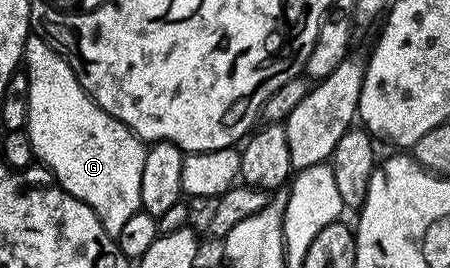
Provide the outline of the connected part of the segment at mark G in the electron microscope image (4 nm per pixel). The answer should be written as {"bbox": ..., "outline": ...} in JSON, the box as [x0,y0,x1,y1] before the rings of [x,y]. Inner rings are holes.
{"bbox":[22,35,147,238],"outline":[[[28,35],[23,47],[22,63],[29,82],[29,114],[25,131],[35,151],[35,160],[50,170],[57,183],[73,194],[73,198],[85,202],[85,206],[93,209],[101,226],[105,226],[107,233],[117,238],[125,221],[140,211],[141,170],[145,166],[147,153],[144,141],[120,120],[110,116],[96,100],[91,99],[81,82],[77,82],[77,74],[73,74],[69,62],[65,62],[65,58],[54,52],[40,36]]]}

